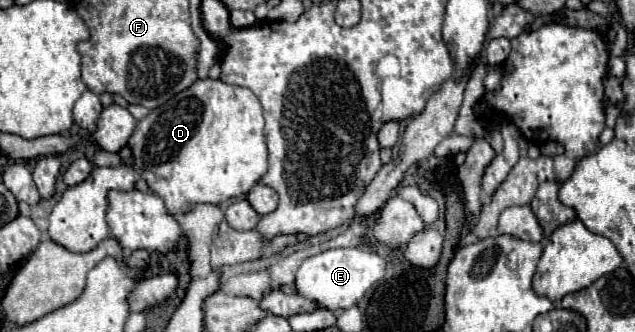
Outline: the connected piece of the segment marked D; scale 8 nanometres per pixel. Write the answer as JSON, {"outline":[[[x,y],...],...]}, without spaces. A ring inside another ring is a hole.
{"outline":[[[212,78],[196,80],[188,90],[154,108],[144,120],[138,122],[128,140],[128,148],[132,152],[132,166],[142,170],[142,178],[152,192],[164,198],[166,210],[172,216],[186,214],[196,204],[224,204],[234,196],[248,194],[268,168],[264,116],[258,98],[248,88],[228,86],[222,80]]]}

